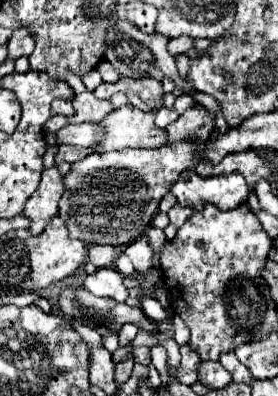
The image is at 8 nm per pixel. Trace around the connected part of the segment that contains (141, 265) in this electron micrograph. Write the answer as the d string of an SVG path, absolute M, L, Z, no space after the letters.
M139 237L137 241L133 241L131 245L127 245L125 255L131 259L133 267L137 273L147 273L151 269L151 257L153 257L153 249L147 243L147 237Z

